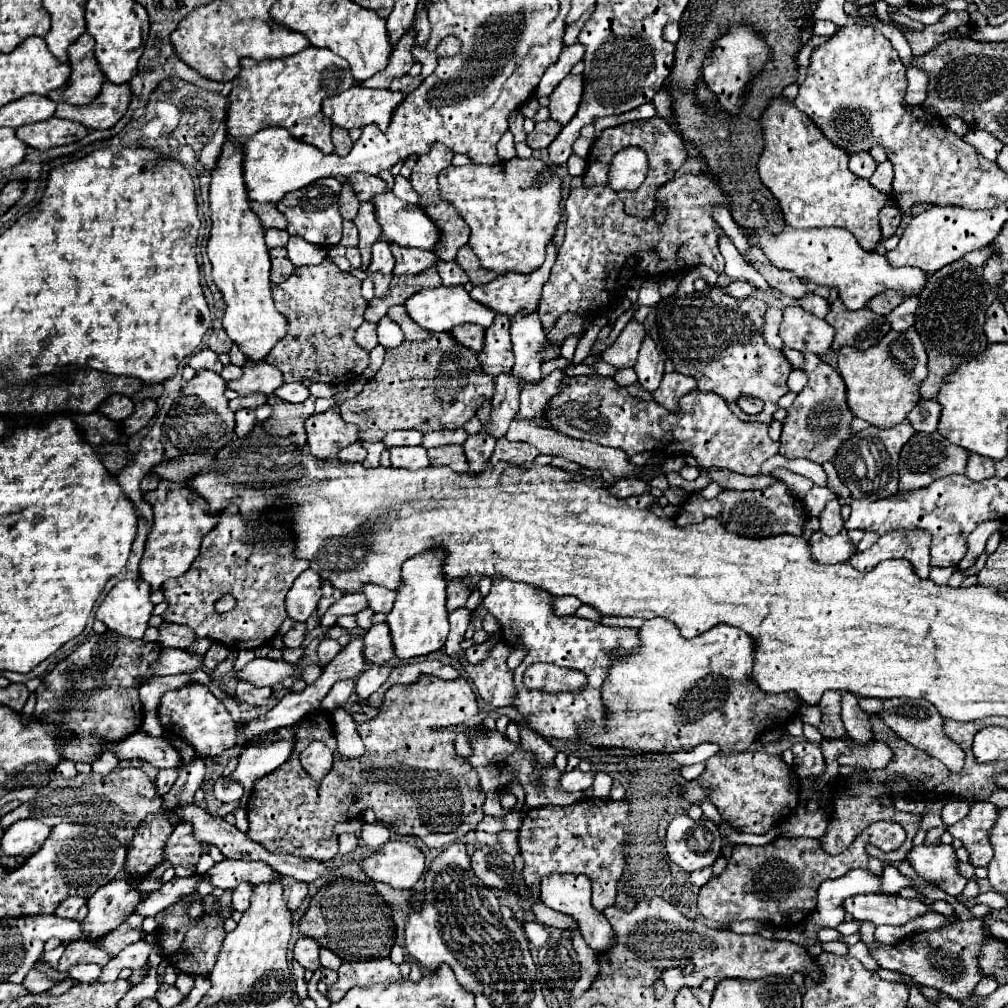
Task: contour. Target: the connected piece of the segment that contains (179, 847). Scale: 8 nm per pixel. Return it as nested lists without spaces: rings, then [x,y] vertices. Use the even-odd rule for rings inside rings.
[[[181,822],[167,838],[163,848],[163,858],[175,868],[175,876],[189,878],[195,874],[195,866],[201,856],[201,844],[191,836],[191,824]]]

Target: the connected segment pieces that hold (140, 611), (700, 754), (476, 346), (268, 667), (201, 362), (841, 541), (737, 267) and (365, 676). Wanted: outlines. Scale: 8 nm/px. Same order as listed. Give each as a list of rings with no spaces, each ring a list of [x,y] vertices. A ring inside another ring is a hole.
[[[145,580],[119,582],[109,590],[95,616],[117,634],[127,638],[143,638],[155,608],[149,596],[151,586]]]
[[[699,744],[695,750],[689,750],[689,752],[675,752],[673,758],[681,764],[681,766],[687,766],[687,764],[697,764],[697,762],[707,762],[711,756],[715,756],[719,752],[717,746],[713,744]]]
[[[475,324],[455,326],[455,330],[451,330],[451,336],[455,336],[457,342],[461,342],[463,346],[469,346],[475,352],[483,350],[483,340],[485,340],[485,328],[483,326],[475,326]]]
[[[255,658],[251,660],[237,680],[251,680],[255,686],[275,686],[287,678],[293,678],[301,668],[297,664],[285,660],[271,660],[271,658]]]
[[[203,348],[203,350],[195,352],[189,360],[189,366],[195,368],[195,370],[205,370],[207,368],[207,370],[213,370],[217,374],[221,374],[221,370],[223,370],[223,364],[219,362],[219,356],[209,348]]]
[[[817,532],[811,536],[811,552],[817,562],[823,564],[837,564],[837,562],[847,562],[855,554],[855,542],[849,540],[845,534],[837,536],[817,536]]]
[[[719,232],[719,248],[721,248],[721,254],[725,258],[725,274],[731,278],[731,280],[747,280],[751,284],[755,284],[758,289],[778,298],[780,291],[765,282],[765,278],[755,272],[745,260],[743,256],[737,252],[737,248],[731,244],[731,240],[725,236],[725,232]]]
[[[381,664],[381,666],[371,666],[369,670],[365,670],[359,678],[357,678],[357,686],[355,692],[361,700],[369,698],[385,680],[387,676],[393,672],[393,664]]]

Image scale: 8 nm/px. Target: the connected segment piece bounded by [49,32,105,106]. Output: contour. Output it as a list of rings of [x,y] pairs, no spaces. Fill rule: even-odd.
[[[85,32],[69,46],[69,66],[71,76],[57,98],[57,90],[49,94],[53,102],[65,104],[91,104],[105,82],[105,74],[99,70],[97,60],[93,56],[93,38]]]

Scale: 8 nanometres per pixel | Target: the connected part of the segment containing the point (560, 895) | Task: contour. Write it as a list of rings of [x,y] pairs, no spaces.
[[[553,874],[551,878],[543,878],[541,898],[549,908],[573,916],[579,922],[579,930],[581,930],[585,942],[593,950],[609,952],[615,946],[615,932],[611,930],[611,924],[607,922],[607,918],[601,912],[597,912],[591,906],[591,882],[589,882],[589,878],[577,876],[577,874]]]

